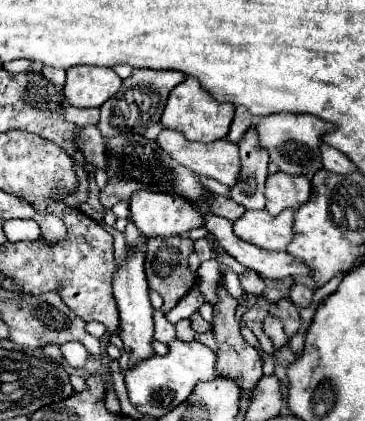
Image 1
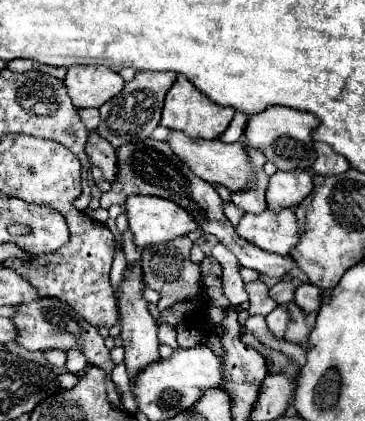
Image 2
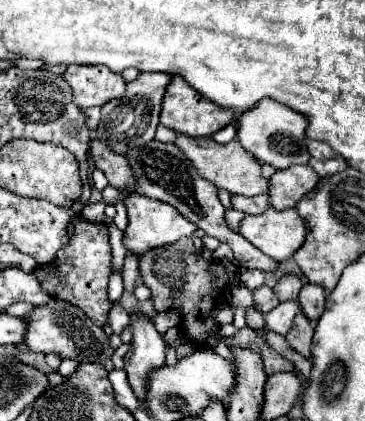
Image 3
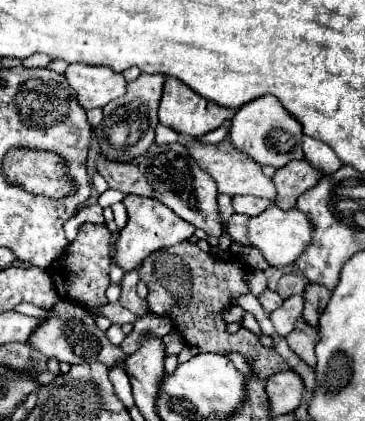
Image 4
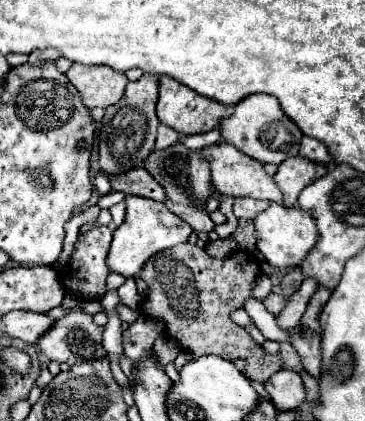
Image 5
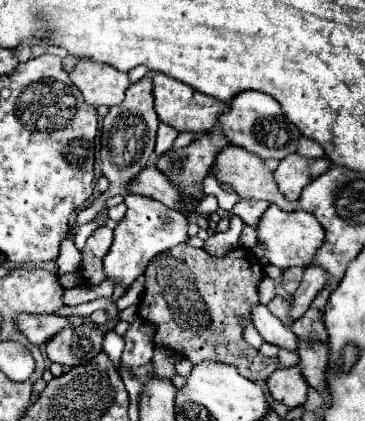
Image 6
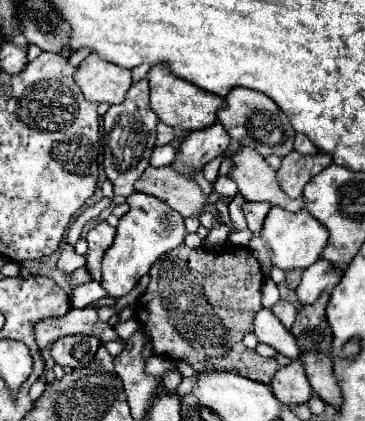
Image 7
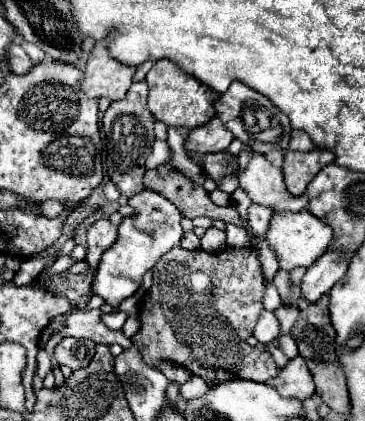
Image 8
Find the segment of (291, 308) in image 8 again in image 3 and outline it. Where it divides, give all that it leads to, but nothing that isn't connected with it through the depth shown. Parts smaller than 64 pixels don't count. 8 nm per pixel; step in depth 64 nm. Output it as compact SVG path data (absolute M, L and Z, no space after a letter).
M268 286L258 288L258 290L254 292L254 300L256 300L256 308L258 308L262 314L270 312L272 308L276 308L276 306L280 304L280 300L276 298L276 294L274 294Z

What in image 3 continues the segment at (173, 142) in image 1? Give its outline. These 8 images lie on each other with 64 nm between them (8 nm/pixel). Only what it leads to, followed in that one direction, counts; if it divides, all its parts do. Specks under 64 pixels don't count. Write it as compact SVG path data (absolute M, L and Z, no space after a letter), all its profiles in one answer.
M178 134L176 146L188 156L188 160L192 160L192 164L196 166L200 176L214 182L218 188L228 190L230 194L258 196L258 194L268 194L268 190L270 190L270 182L262 176L258 160L250 152L240 148L240 144L236 140L232 140L228 144L218 144L212 138L190 138L190 136Z

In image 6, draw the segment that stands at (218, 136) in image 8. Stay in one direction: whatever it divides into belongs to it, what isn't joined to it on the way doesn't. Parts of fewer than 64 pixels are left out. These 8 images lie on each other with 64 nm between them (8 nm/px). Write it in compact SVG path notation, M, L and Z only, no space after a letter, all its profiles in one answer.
M216 128L208 134L196 136L194 142L182 150L158 156L154 164L162 172L168 172L168 176L172 176L176 184L182 184L184 196L194 196L194 200L200 200L204 196L202 180L206 178L210 166L214 164L216 154L226 144L228 140L224 138L224 132Z

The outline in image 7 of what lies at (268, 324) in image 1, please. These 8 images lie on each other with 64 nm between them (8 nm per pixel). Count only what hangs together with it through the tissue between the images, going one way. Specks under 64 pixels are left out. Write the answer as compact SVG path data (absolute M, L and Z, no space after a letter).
M318 258L302 274L302 282L296 288L300 304L312 304L324 290L332 290L342 278L342 270L332 266L332 262Z

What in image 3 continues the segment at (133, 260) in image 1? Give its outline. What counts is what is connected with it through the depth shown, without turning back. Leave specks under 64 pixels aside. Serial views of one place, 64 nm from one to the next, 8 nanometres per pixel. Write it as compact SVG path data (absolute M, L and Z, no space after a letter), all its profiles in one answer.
M132 314L132 348L124 356L124 370L128 374L128 382L140 400L146 404L148 394L148 374L164 366L166 356L166 342L164 338L148 324L148 316Z

